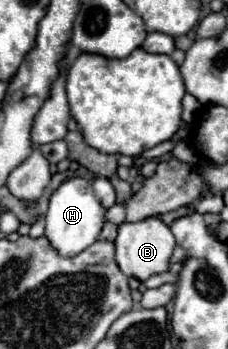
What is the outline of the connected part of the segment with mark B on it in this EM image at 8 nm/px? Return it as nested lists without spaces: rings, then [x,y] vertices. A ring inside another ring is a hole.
[[[147,217],[137,223],[121,223],[115,239],[115,261],[127,277],[139,281],[149,279],[155,273],[165,273],[169,269],[169,259],[175,249],[175,237],[171,229],[159,217]]]

